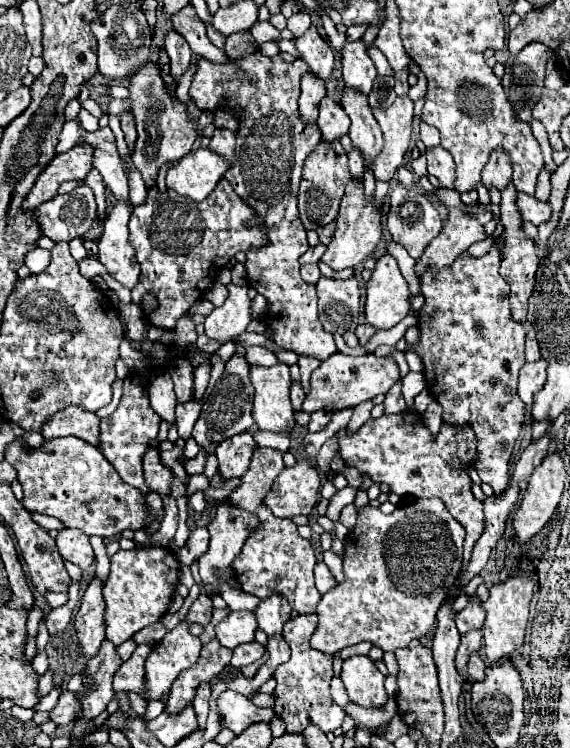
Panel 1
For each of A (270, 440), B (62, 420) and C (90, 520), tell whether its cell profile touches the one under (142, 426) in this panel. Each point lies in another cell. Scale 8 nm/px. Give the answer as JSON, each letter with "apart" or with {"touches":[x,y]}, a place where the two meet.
{"A":"apart","B":{"touches":[99,433]},"C":{"touches":[119,473]}}

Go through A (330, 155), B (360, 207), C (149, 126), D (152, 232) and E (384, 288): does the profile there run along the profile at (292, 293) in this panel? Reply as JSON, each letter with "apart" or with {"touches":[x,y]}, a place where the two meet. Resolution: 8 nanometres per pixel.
{"A":{"touches":[299,187]},"B":"apart","C":{"touches":[196,106]},"D":{"touches":[252,211]},"E":"apart"}

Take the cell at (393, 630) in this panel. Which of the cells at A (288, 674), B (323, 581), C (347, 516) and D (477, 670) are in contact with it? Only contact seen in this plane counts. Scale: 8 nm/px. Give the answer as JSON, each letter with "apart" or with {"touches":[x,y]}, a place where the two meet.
{"A":{"touches":[311,635]},"B":{"touches":[329,590]},"C":{"touches":[355,521]},"D":"apart"}

